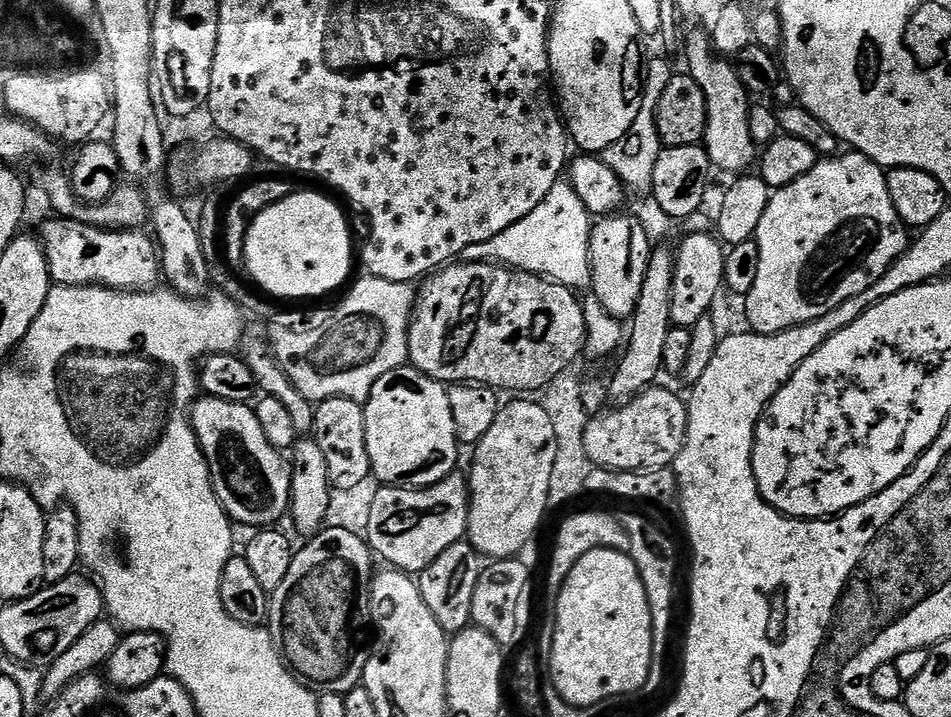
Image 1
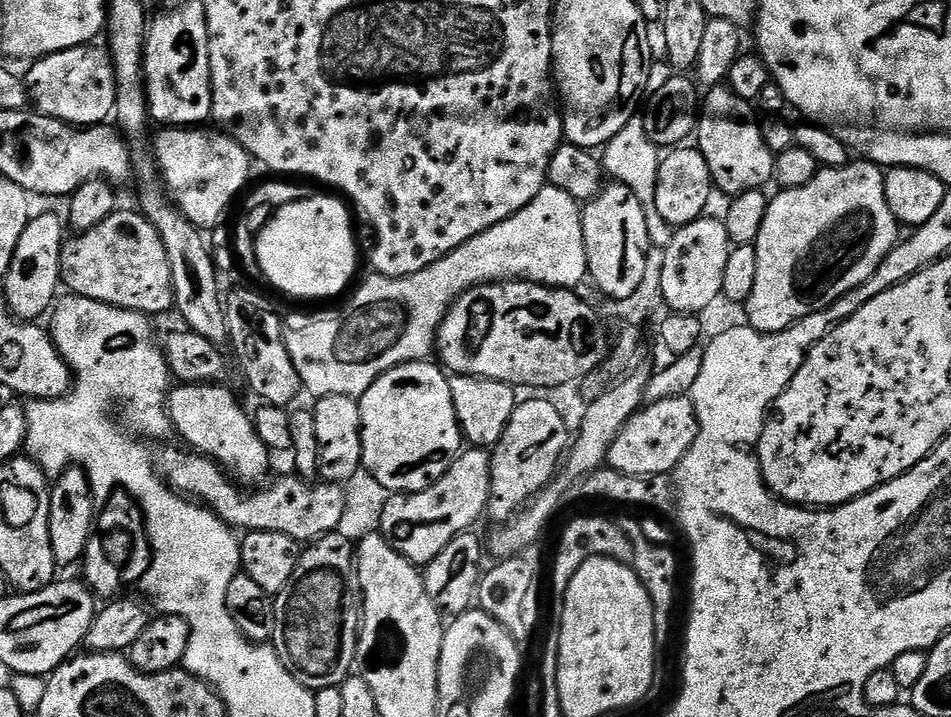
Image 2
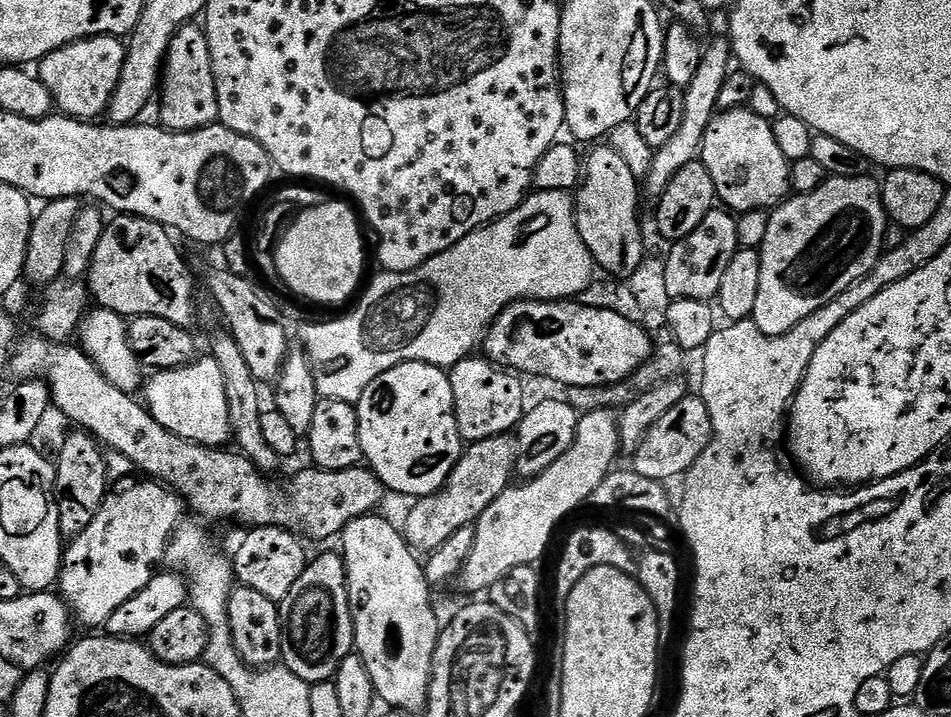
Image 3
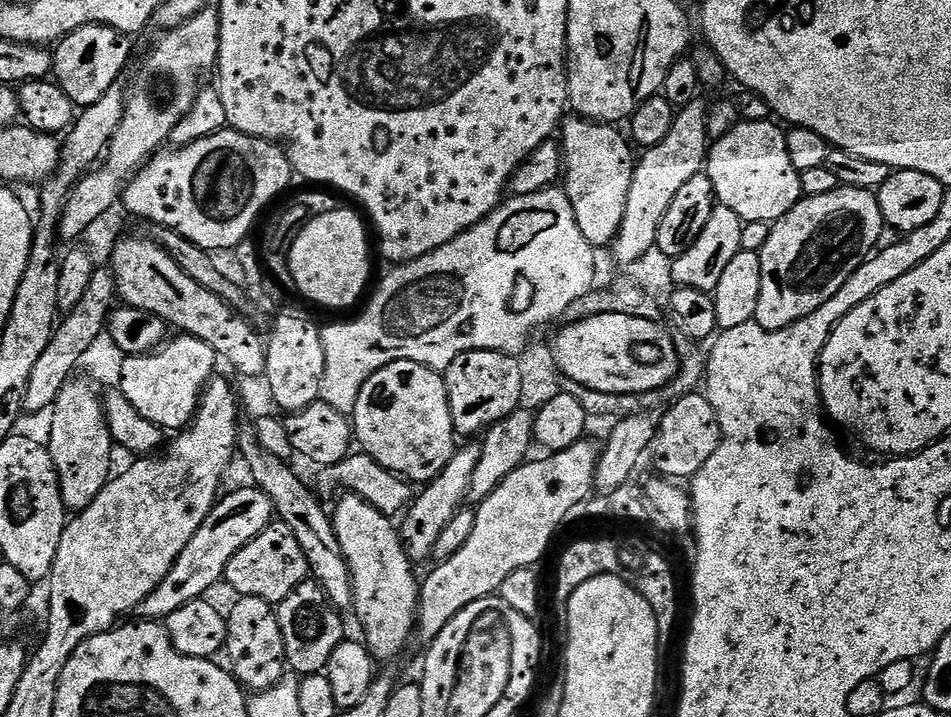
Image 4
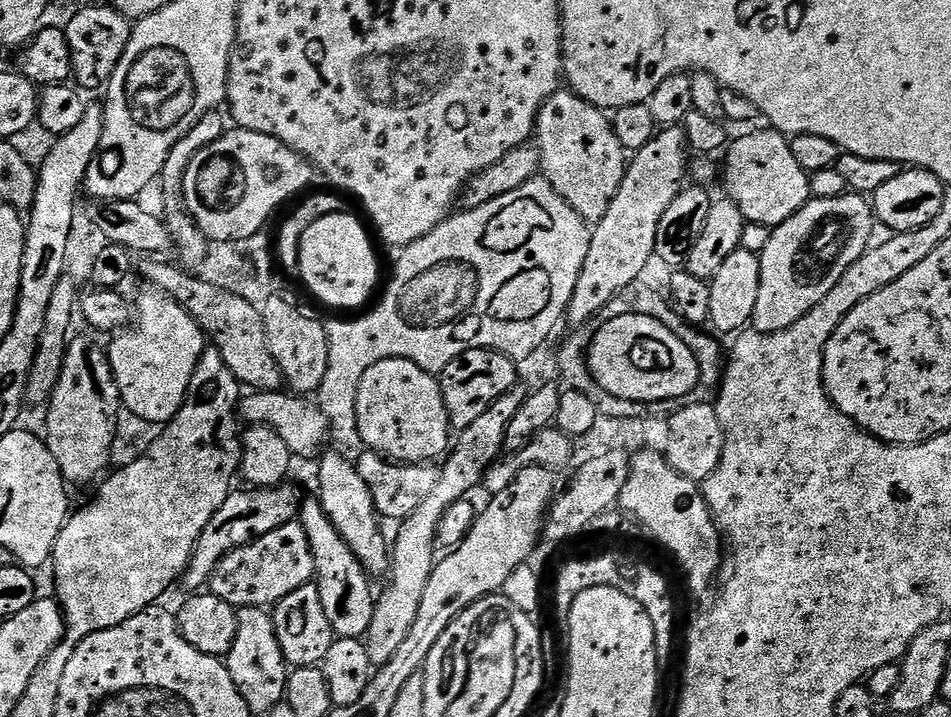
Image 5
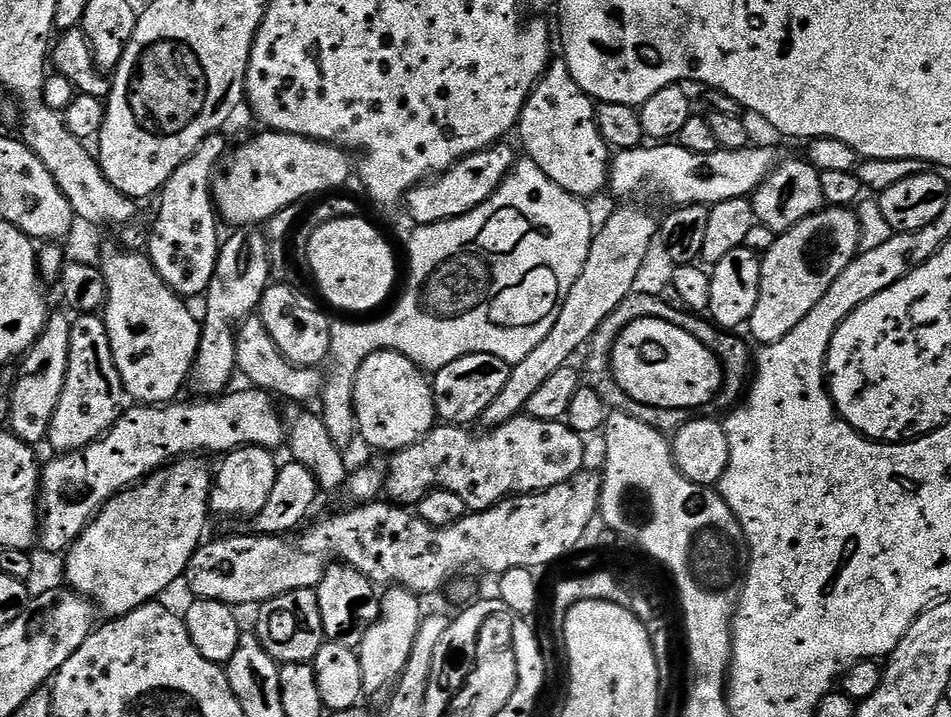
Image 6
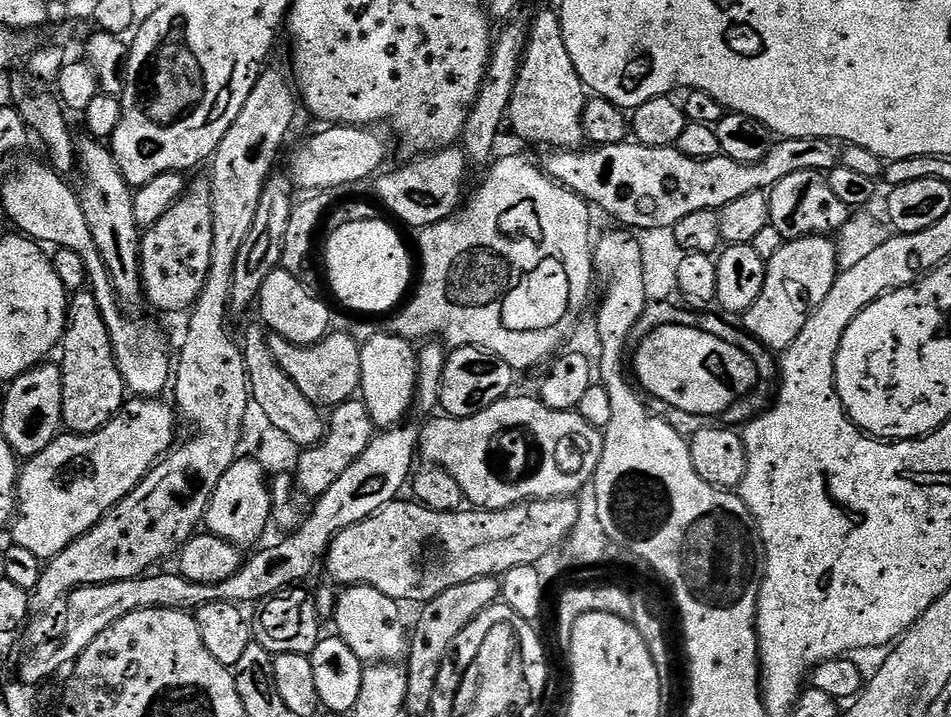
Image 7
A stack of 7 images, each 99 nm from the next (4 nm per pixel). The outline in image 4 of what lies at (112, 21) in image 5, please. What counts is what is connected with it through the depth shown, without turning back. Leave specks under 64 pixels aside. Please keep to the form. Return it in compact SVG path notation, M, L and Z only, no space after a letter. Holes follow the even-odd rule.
M87 24L68 33L54 48L52 70L55 83L83 110L98 102L110 86L121 79L124 67L132 56L133 37L127 32L119 32L105 24Z

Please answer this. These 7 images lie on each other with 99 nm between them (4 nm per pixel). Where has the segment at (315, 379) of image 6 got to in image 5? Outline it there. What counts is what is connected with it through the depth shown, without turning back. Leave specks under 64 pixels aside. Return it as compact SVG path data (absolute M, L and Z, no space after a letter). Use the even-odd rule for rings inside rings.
M152 264L148 268L147 283L173 296L195 318L205 337L224 355L226 366L234 370L234 378L238 378L241 385L252 390L281 391L285 387L284 375L266 342L263 311L255 309L238 294L218 289L199 275L180 268L172 264Z

